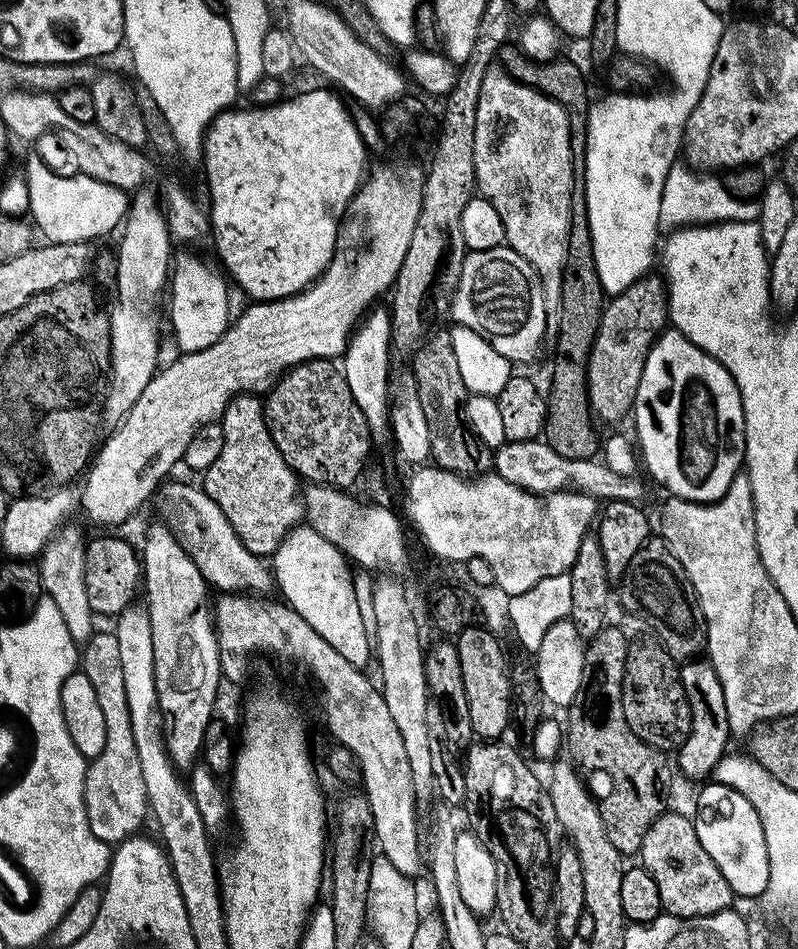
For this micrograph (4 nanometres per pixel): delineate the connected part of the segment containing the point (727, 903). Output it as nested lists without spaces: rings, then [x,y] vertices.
[[[665,810],[650,826],[638,853],[642,866],[658,885],[660,907],[669,916],[694,918],[732,908],[734,893],[730,882],[722,878],[722,870],[714,866],[714,858],[706,854],[702,842],[698,842],[695,823],[680,812]]]

